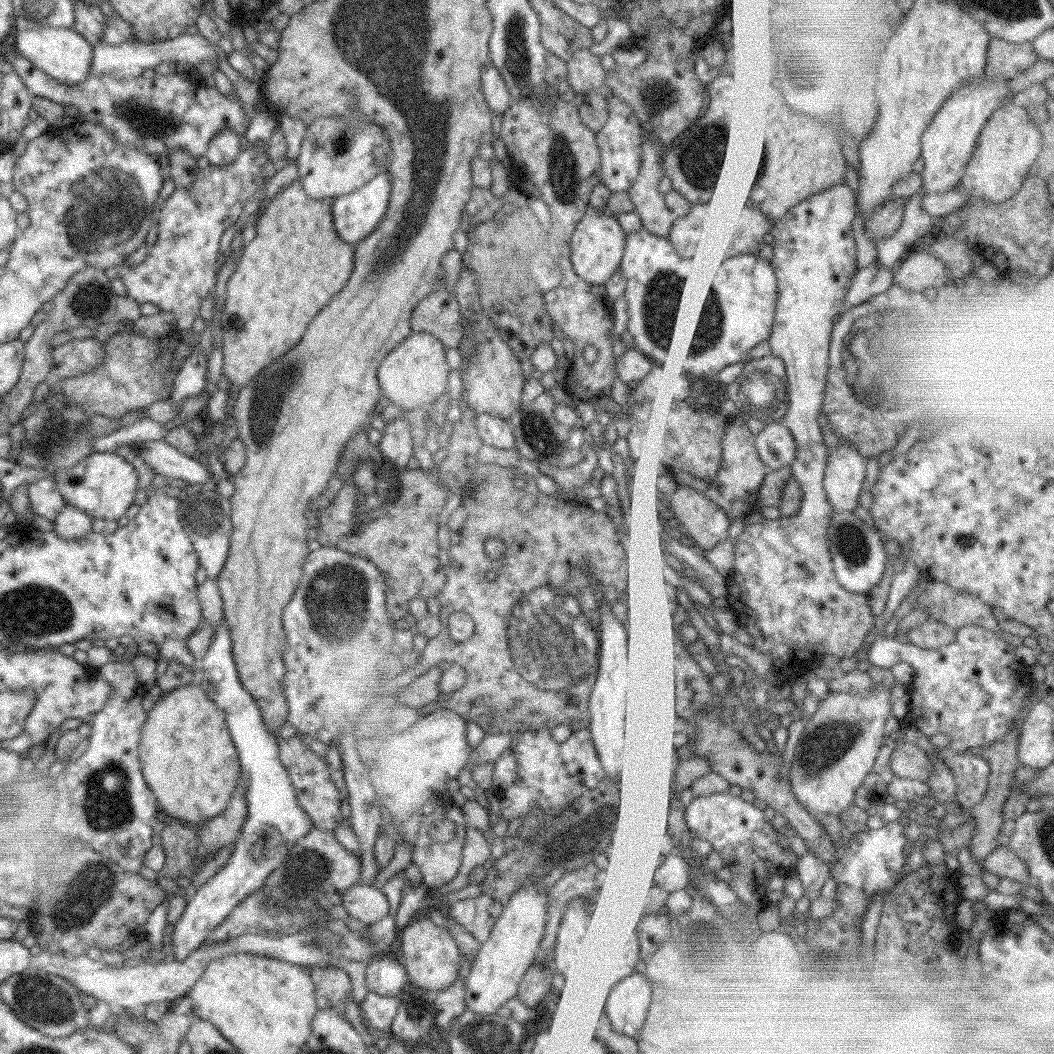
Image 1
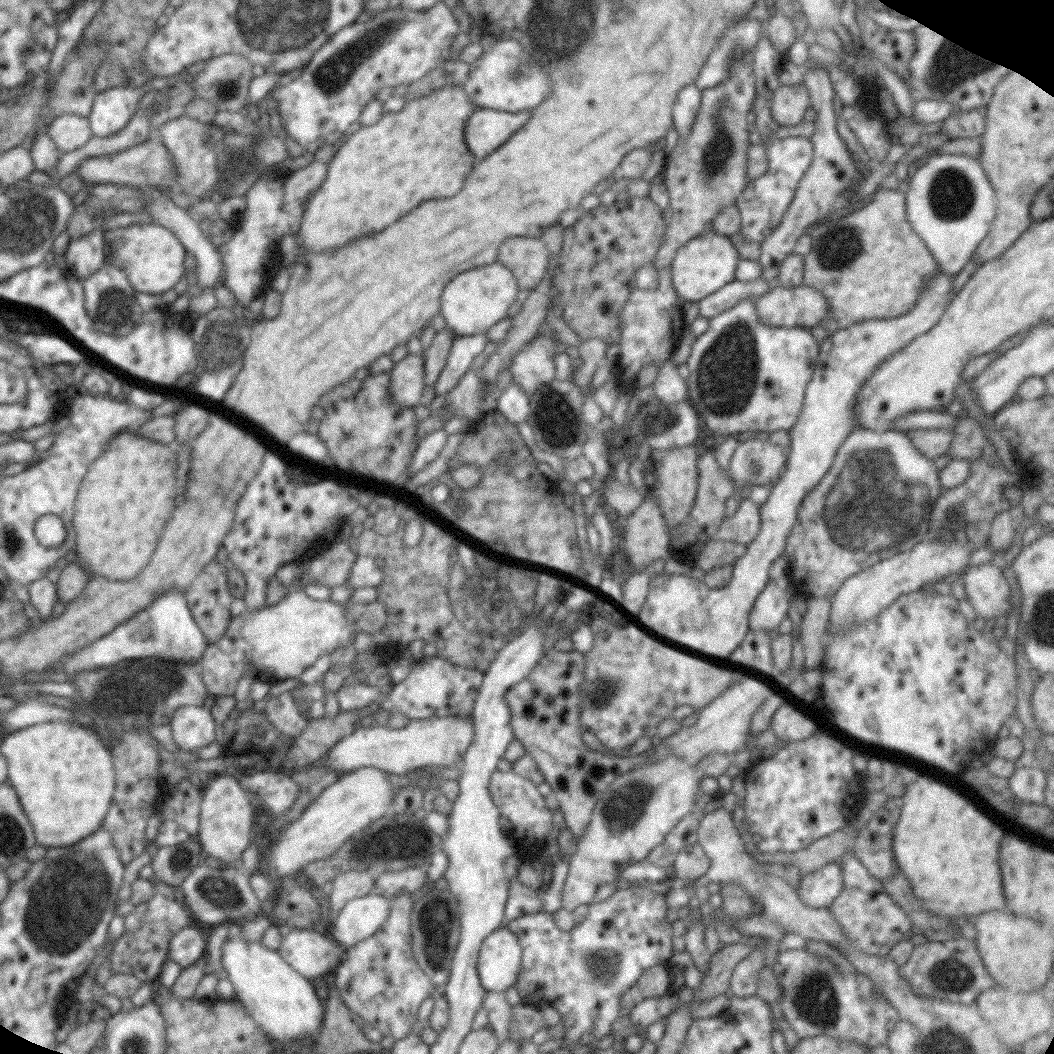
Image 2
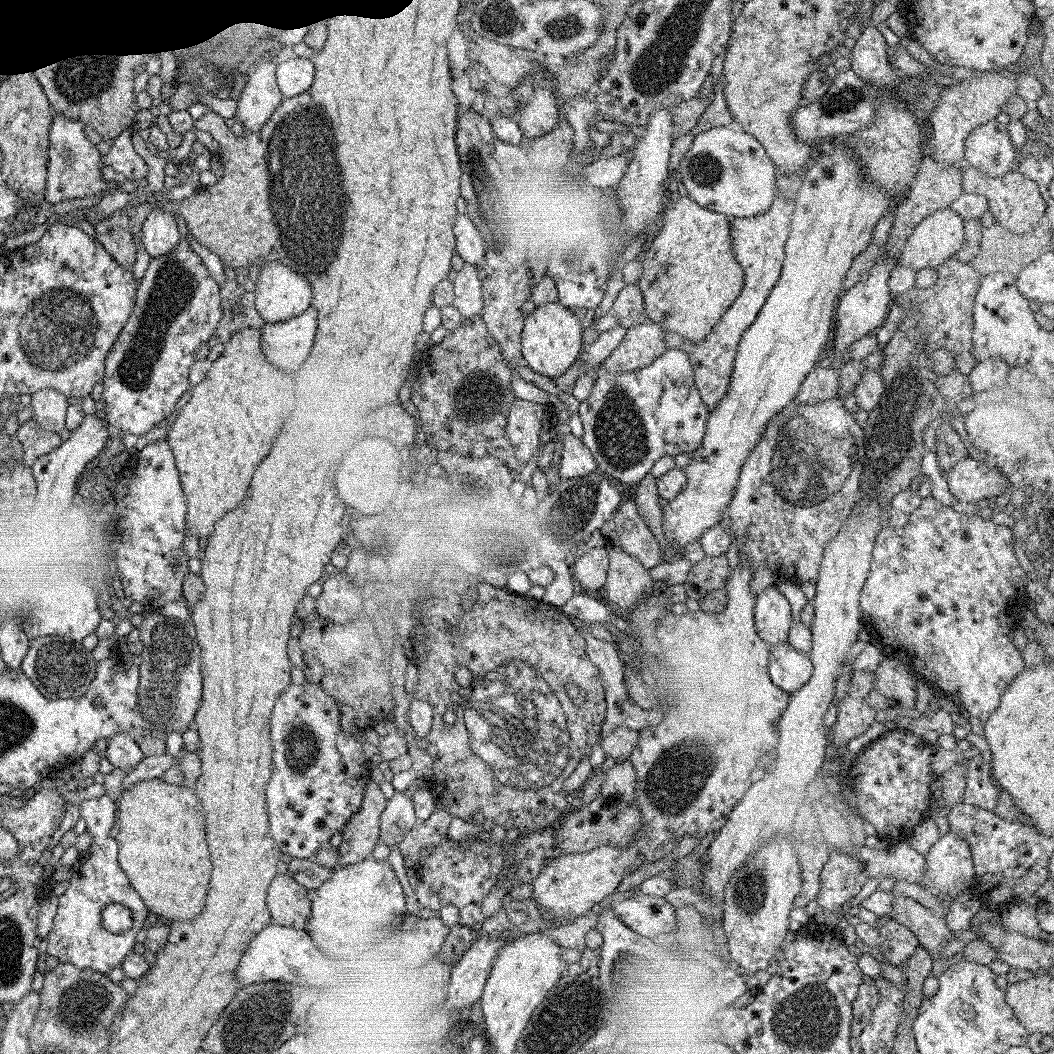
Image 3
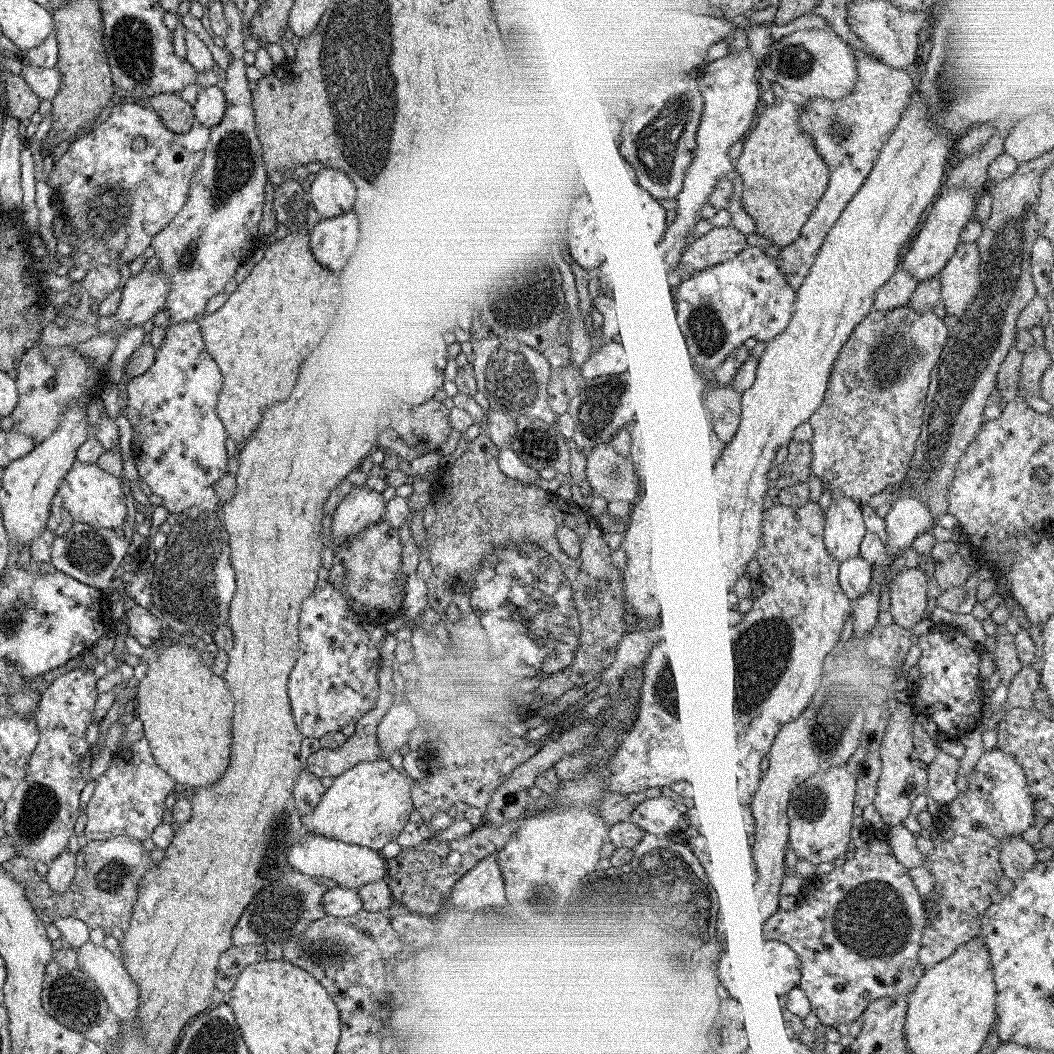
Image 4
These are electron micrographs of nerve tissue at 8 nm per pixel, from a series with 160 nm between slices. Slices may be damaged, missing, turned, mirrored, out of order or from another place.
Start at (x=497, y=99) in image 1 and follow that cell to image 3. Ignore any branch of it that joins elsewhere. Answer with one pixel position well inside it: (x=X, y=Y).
(x=470, y=244)

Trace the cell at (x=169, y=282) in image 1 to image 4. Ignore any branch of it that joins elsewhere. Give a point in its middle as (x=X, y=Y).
(x=200, y=249)

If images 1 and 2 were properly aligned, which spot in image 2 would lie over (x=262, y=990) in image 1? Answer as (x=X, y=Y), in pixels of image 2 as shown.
(x=68, y=764)

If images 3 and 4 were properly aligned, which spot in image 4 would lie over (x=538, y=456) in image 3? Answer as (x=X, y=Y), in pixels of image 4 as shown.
(x=573, y=354)

